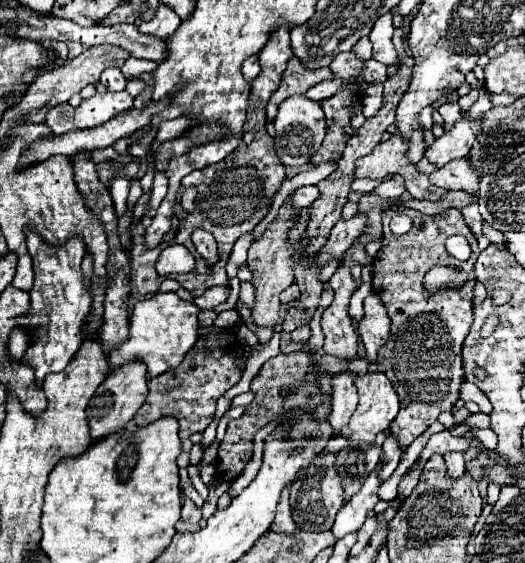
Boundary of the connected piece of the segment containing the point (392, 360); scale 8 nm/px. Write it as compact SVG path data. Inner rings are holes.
M449 208L443 216L413 214L413 228L403 236L395 236L389 230L389 222L383 212L383 238L381 250L373 260L373 292L381 298L391 318L391 338L377 352L377 370L387 374L393 384L401 410L391 422L389 432L405 452L407 446L421 436L433 422L437 422L443 410L451 410L459 400L461 384L465 382L461 348L473 324L473 286L475 286L475 262L479 256L477 238L467 228L463 214L457 208ZM453 234L461 234L471 244L469 262L459 262L445 250L445 240ZM433 264L461 266L469 272L469 282L461 290L445 290L433 298L425 298L423 276Z

